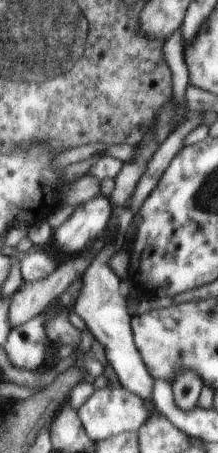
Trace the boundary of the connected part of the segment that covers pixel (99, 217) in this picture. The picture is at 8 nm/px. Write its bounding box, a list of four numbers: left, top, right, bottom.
[53,196,111,257]

